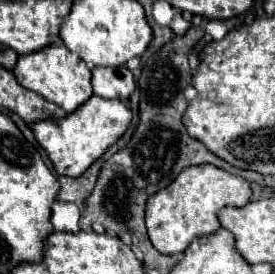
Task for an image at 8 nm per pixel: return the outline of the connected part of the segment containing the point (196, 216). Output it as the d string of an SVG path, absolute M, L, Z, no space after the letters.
M199 164L189 166L175 178L175 182L159 194L151 196L151 202L147 202L147 214L145 224L149 238L153 246L169 256L181 256L189 244L199 238L213 234L221 228L217 212L225 206L245 206L251 202L251 186L249 182L233 172L227 172L223 168L217 168L213 164Z

